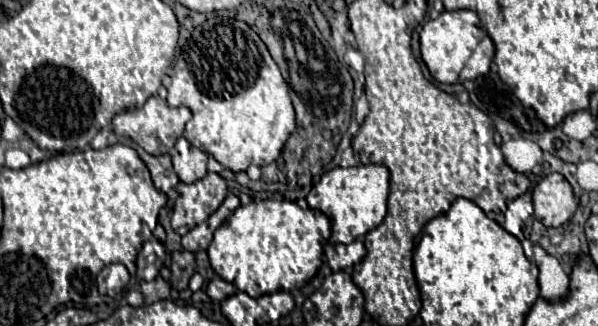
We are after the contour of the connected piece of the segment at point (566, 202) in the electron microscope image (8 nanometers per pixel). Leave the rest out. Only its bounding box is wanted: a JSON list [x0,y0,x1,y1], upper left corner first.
[532,174,576,228]

